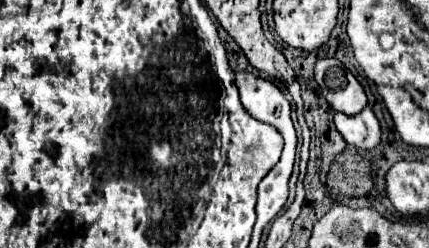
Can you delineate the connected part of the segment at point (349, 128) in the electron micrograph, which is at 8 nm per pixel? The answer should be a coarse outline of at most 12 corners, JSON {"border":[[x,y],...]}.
{"border":[[369,106],[355,116],[335,114],[349,146],[373,150],[381,126]]}

